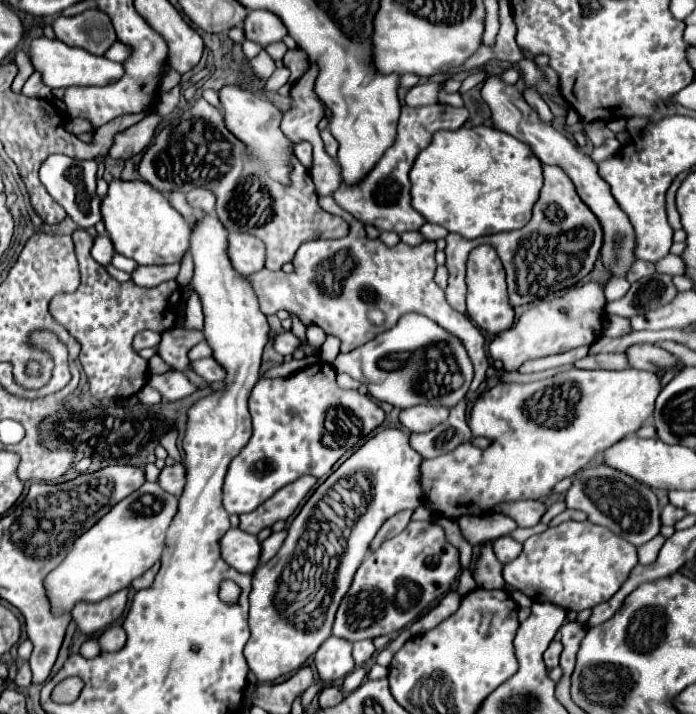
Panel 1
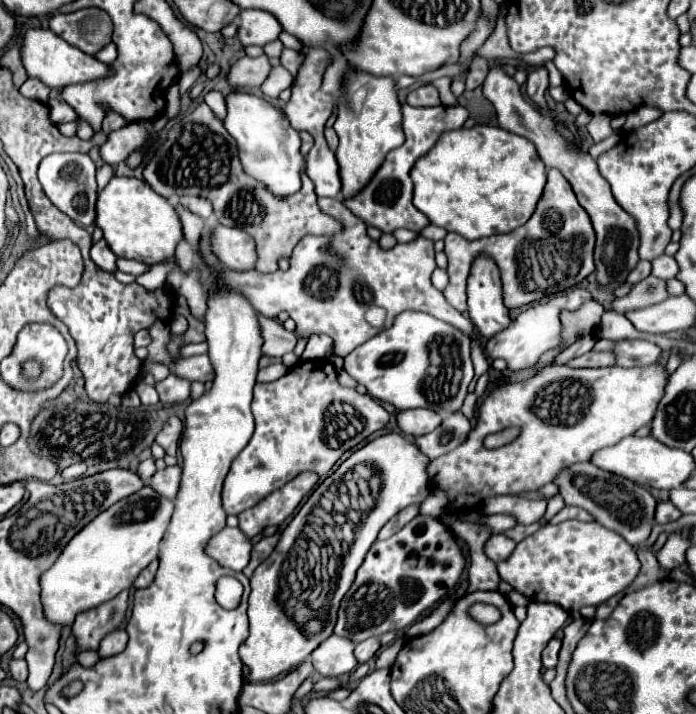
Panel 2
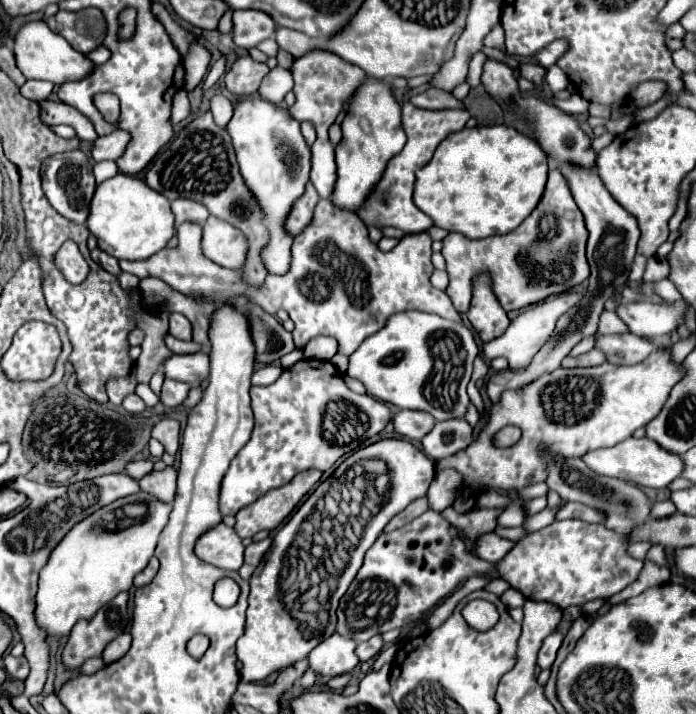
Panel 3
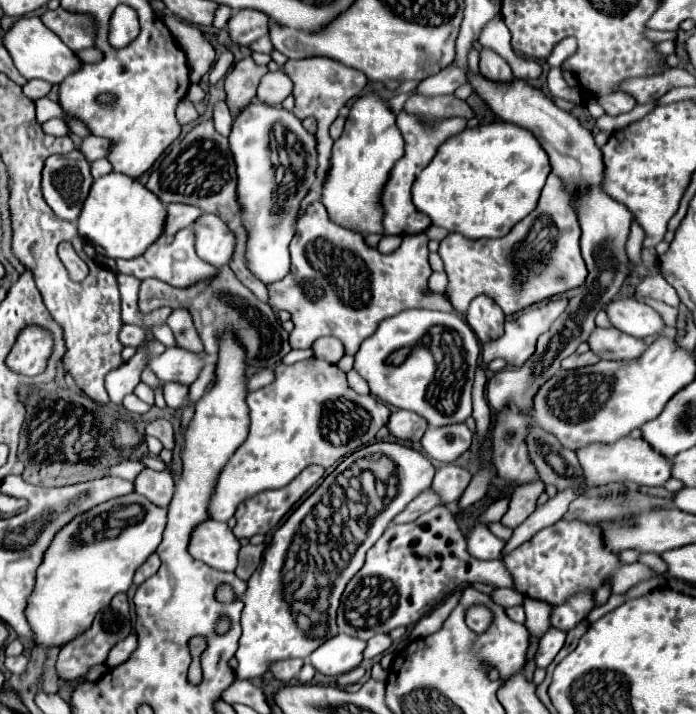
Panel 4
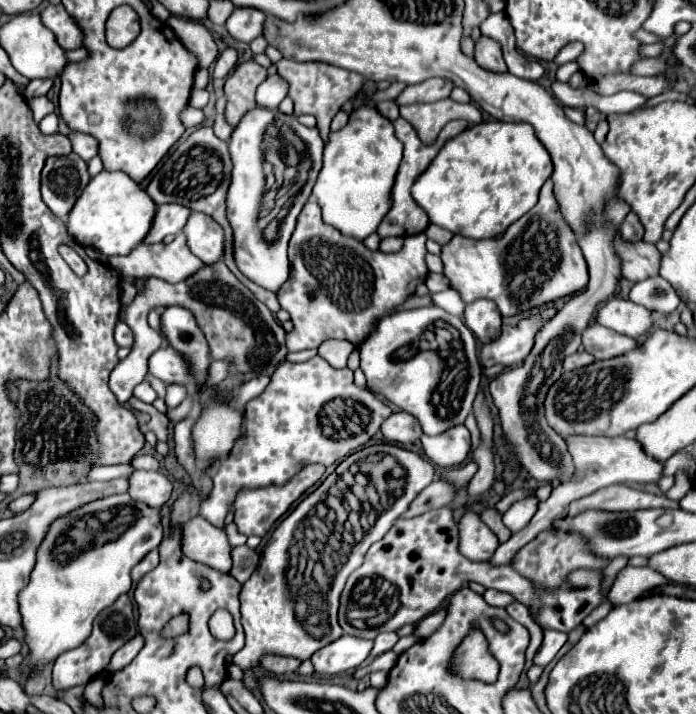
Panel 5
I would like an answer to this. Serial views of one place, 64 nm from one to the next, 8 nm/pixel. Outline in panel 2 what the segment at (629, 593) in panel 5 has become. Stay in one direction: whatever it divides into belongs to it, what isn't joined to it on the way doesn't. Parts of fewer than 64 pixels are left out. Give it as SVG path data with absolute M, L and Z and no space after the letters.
M564 520L560 524L546 524L526 540L522 540L508 560L498 562L498 574L514 590L522 592L528 600L552 602L562 606L566 612L580 610L582 606L598 606L604 600L622 592L640 572L640 560L634 548L616 532L604 528L598 522Z

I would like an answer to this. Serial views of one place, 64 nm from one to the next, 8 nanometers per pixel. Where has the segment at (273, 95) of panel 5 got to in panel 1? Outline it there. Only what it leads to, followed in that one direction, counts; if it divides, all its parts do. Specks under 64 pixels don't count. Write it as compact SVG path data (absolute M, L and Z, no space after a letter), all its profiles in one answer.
M276 68L274 74L266 80L266 86L264 86L266 92L278 92L288 82L288 78L290 78L290 72L286 68Z

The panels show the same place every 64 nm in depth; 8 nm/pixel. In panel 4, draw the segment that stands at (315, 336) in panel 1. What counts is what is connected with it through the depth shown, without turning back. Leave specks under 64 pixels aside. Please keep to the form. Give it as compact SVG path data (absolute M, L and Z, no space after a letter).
M332 336L316 340L312 350L314 350L314 356L318 356L320 360L326 360L326 362L332 362L332 364L338 364L344 356L344 344Z

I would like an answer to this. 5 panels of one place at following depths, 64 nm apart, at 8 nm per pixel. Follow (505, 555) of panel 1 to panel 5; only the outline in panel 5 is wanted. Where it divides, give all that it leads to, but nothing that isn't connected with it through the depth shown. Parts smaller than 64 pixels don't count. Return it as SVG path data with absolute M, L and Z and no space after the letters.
M464 512L458 520L458 538L460 554L472 562L486 562L494 548L500 544L494 532L480 520L476 512Z

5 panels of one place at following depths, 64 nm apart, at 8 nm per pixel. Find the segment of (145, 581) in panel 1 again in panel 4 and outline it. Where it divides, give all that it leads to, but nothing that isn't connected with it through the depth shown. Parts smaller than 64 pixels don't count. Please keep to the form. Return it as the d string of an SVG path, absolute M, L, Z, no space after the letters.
M152 554L138 570L136 570L136 574L134 574L134 584L138 586L138 584L142 584L148 576L152 576L156 570L160 568L160 558L158 558L158 554Z

